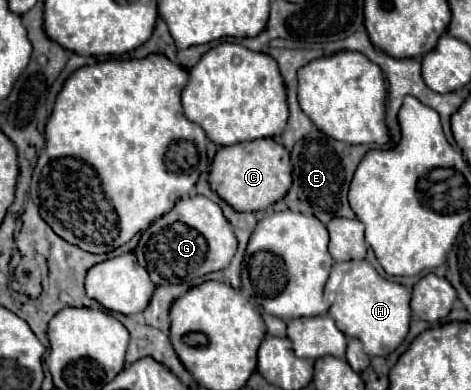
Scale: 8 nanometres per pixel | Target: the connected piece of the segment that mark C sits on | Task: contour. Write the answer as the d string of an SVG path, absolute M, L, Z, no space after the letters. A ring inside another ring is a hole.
M263 138L259 142L239 142L233 146L223 146L217 150L211 172L209 184L237 212L257 212L273 206L281 200L293 184L289 152L283 144L273 138Z

